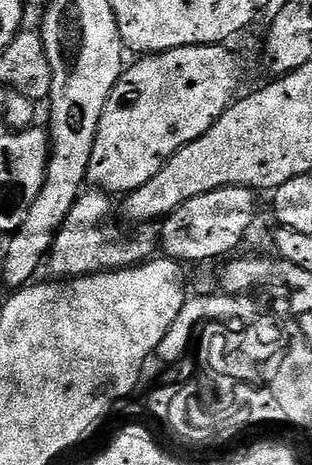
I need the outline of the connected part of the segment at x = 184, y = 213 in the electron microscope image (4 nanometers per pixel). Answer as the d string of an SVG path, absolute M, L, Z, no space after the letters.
M226 186L181 204L162 223L162 253L180 264L211 264L214 258L234 255L255 222L255 198L256 191L249 186Z

